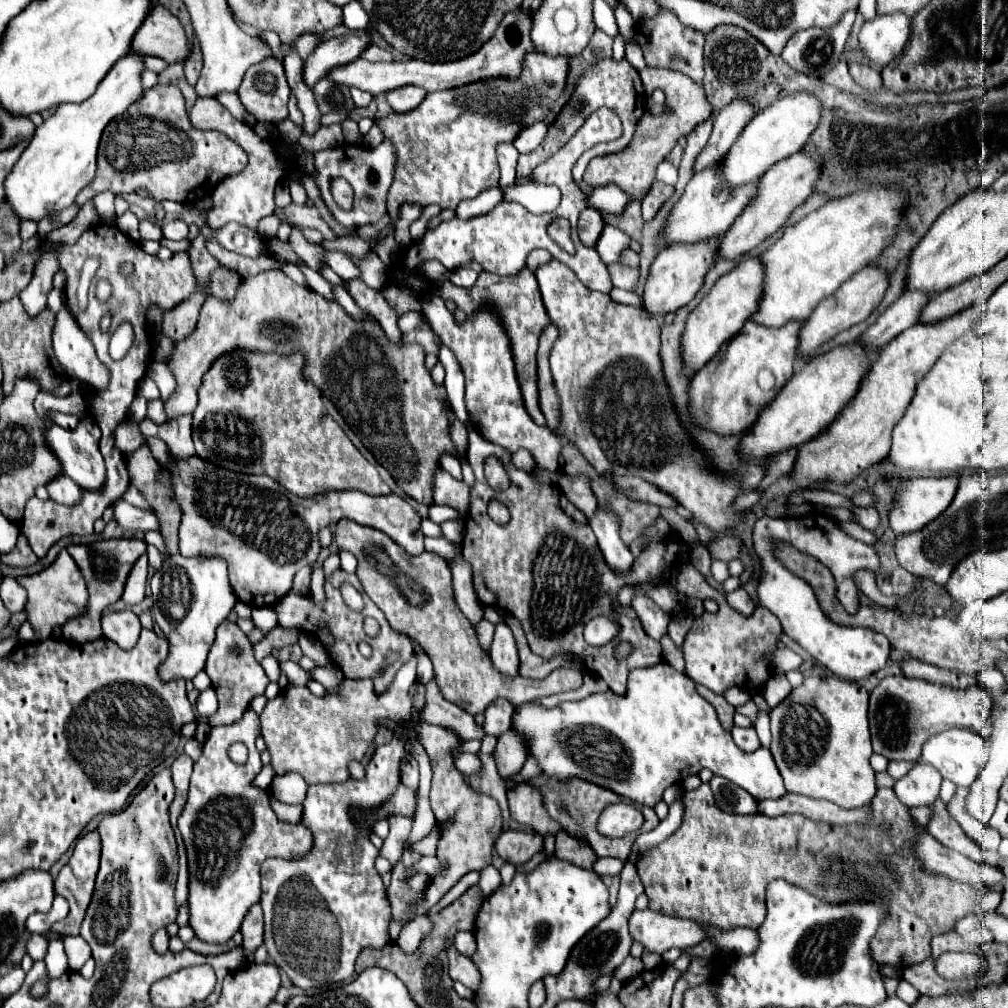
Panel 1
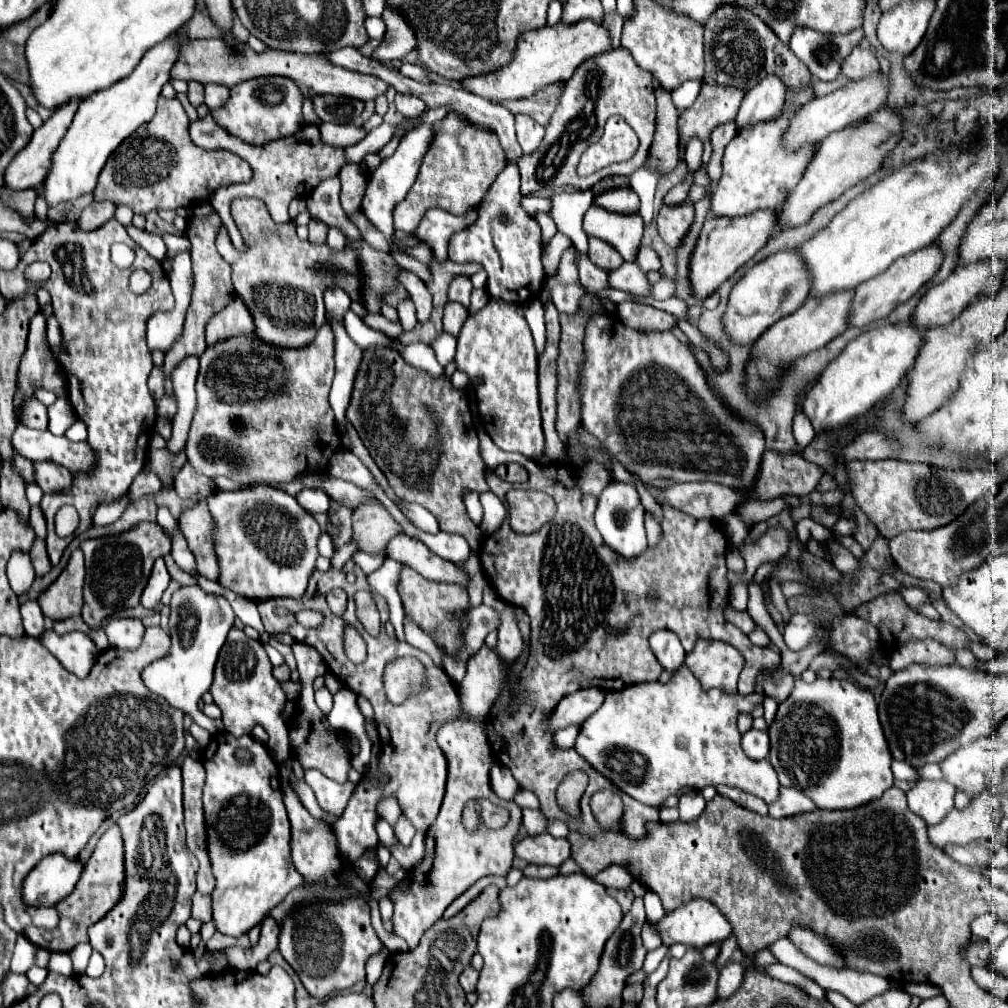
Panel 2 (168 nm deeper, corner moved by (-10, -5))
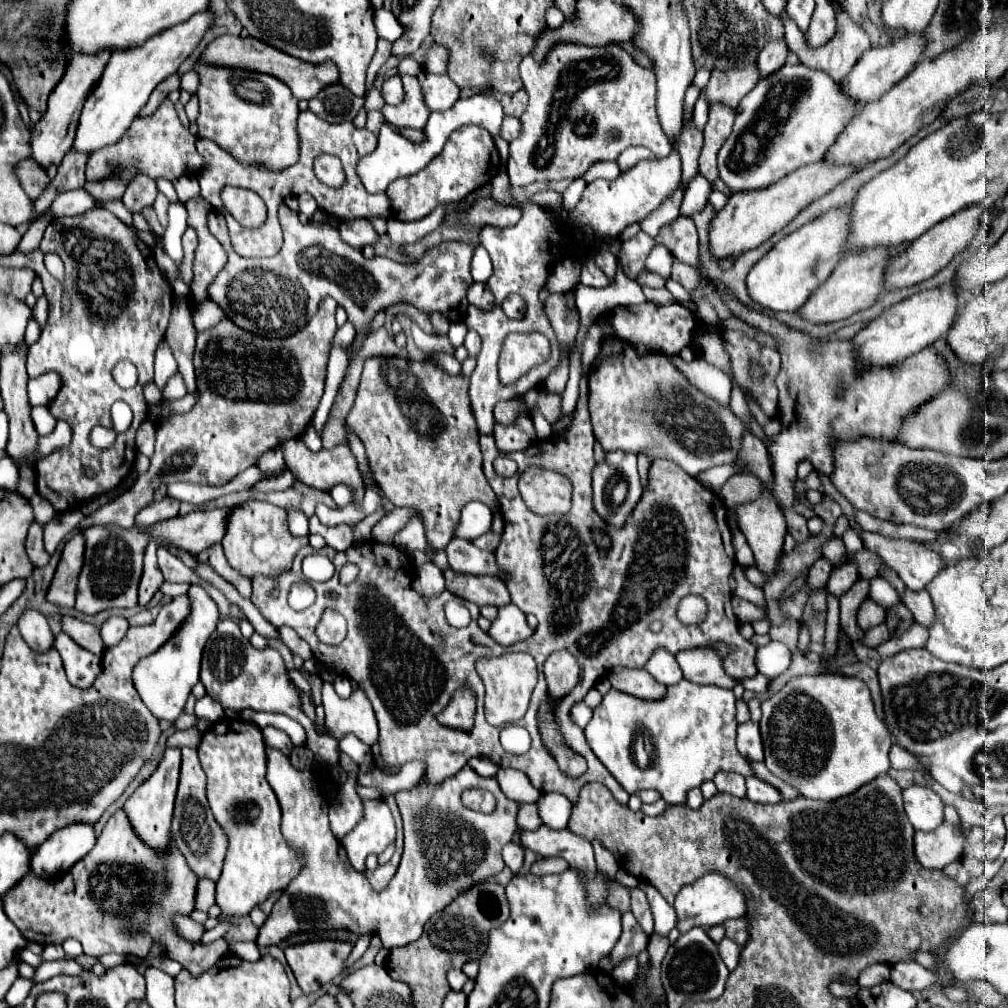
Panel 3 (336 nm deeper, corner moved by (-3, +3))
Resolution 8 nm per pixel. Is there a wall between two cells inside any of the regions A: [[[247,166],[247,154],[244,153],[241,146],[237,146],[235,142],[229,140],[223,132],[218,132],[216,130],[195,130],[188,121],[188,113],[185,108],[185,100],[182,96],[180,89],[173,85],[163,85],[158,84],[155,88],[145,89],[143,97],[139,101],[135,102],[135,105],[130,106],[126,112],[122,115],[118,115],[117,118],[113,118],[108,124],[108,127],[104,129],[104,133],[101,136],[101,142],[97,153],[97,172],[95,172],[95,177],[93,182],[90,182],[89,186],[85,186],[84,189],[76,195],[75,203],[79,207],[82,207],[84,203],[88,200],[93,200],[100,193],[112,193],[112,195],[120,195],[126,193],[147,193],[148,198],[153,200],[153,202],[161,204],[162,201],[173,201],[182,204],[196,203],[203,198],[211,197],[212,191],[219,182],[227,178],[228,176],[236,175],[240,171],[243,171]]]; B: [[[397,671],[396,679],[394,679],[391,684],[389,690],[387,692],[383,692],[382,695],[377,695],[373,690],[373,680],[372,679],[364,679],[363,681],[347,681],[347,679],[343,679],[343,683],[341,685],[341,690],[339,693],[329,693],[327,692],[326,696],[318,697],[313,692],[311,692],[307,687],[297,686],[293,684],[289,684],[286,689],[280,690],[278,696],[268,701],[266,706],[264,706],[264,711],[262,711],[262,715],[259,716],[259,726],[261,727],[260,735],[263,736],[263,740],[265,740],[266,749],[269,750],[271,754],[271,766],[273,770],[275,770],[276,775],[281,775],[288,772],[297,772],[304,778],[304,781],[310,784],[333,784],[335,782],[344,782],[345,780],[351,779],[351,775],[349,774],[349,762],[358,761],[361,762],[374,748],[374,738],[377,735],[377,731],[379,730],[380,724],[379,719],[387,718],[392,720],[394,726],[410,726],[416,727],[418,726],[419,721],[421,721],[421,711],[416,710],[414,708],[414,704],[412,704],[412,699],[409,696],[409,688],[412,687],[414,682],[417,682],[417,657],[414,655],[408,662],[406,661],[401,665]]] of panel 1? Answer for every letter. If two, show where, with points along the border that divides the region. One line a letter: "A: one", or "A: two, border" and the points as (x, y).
A: one
B: one

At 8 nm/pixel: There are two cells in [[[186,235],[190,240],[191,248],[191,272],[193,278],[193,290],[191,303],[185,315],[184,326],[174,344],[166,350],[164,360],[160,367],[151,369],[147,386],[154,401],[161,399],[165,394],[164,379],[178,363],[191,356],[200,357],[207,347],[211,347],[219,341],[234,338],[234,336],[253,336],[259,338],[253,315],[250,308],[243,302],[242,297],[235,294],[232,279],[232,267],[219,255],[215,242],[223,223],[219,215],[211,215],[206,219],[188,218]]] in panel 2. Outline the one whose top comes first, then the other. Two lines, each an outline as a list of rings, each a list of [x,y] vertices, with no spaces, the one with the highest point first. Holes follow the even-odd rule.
[[[211,215],[206,219],[188,218],[187,225],[186,235],[191,243],[189,252],[191,252],[191,272],[193,278],[191,303],[185,315],[182,331],[177,336],[174,344],[169,347],[169,350],[166,350],[162,365],[160,367],[153,366],[149,379],[147,379],[148,390],[154,401],[158,401],[165,394],[164,379],[166,379],[168,374],[172,374],[172,370],[177,368],[178,363],[191,356],[199,358],[203,351],[206,351],[206,325],[215,313],[222,311],[226,305],[230,304],[230,300],[235,298],[232,267],[219,255],[215,245],[218,233],[221,227],[223,227],[219,215]]]
[[[235,294],[222,311],[215,313],[205,327],[206,346],[211,347],[219,341],[234,338],[234,336],[253,336],[259,338],[250,308],[243,302],[242,297]]]

